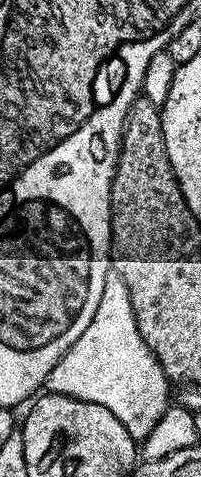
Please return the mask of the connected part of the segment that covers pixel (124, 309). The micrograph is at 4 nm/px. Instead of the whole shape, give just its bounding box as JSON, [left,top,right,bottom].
[44,272,171,443]

